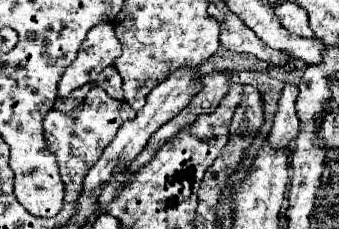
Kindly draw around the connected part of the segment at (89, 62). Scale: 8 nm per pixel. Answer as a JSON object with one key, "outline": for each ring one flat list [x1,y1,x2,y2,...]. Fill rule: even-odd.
{"outline":[[98,24,82,42,78,58,70,64,58,82,58,96,66,98,72,90,94,82,98,74,120,56,120,42,112,24]]}

